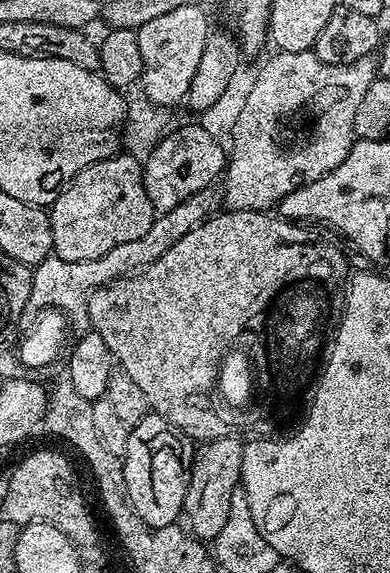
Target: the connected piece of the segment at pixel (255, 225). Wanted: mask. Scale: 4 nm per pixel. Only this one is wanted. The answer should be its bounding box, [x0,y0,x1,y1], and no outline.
[89,210,326,441]

